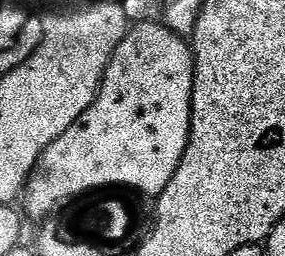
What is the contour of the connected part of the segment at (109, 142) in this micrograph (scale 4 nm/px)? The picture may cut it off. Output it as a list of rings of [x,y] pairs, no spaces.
[[[161,22],[133,24],[125,33],[123,42],[119,42],[107,66],[95,102],[91,102],[89,109],[70,128],[63,130],[63,134],[59,134],[51,146],[47,146],[37,167],[29,175],[29,183],[25,185],[23,193],[24,215],[28,219],[30,216],[38,222],[44,221],[62,206],[81,198],[76,196],[84,192],[96,193],[98,190],[118,188],[136,190],[149,198],[160,196],[167,182],[175,178],[179,162],[183,162],[183,154],[187,150],[193,121],[194,82],[195,61],[190,41],[186,37],[175,34]]]

